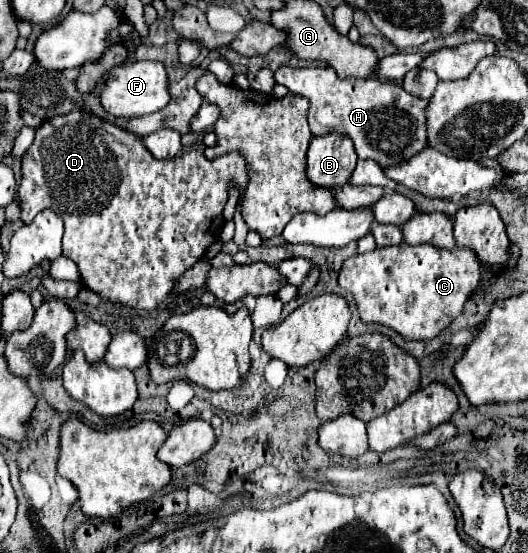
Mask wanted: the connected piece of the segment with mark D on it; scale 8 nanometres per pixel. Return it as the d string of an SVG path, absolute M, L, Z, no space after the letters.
M73 110L69 114L63 114L63 116L55 116L47 122L43 122L39 128L35 128L35 140L31 144L31 148L23 154L21 158L21 170L23 170L23 178L21 178L21 184L19 184L19 190L17 190L17 198L19 198L19 206L21 206L21 220L25 224L29 224L35 214L39 214L41 210L45 208L53 208L65 222L65 234L63 234L63 254L67 254L79 268L81 272L81 282L85 284L85 288L113 300L113 302L121 302L121 304L127 304L127 306L135 306L135 308L145 308L145 310L153 310L157 308L165 296L169 296L173 284L179 280L179 276L191 268L199 258L205 256L207 248L219 238L219 230L223 228L223 206L227 204L227 198L229 198L229 186L233 184L237 190L245 190L247 184L249 184L249 164L247 164L247 158L245 154L241 152L229 152L229 154L223 154L215 160L207 160L203 152L199 150L191 150L191 152L185 152L185 154L179 154L171 160L157 160L151 152L147 152L147 148L143 146L141 138L111 124L111 122L105 122L89 112L81 112L81 110Z

